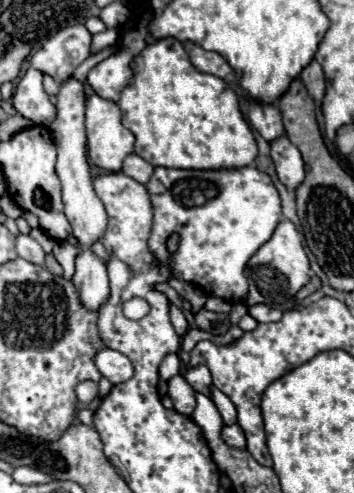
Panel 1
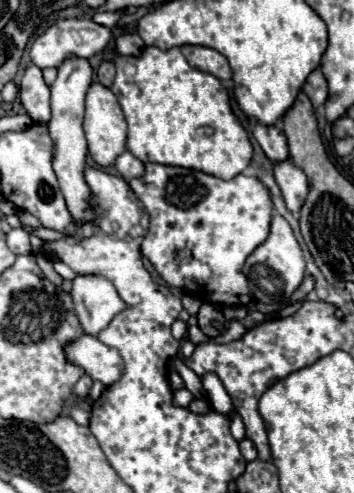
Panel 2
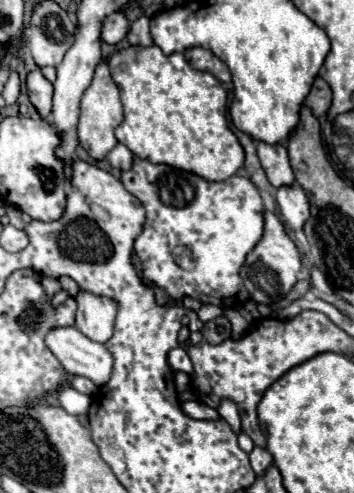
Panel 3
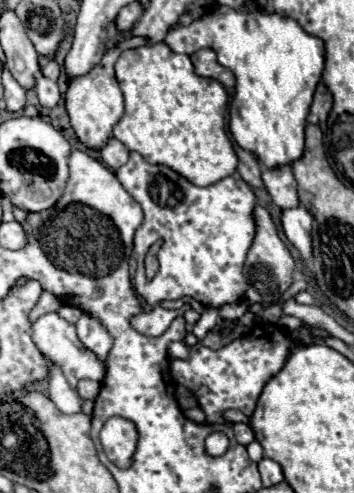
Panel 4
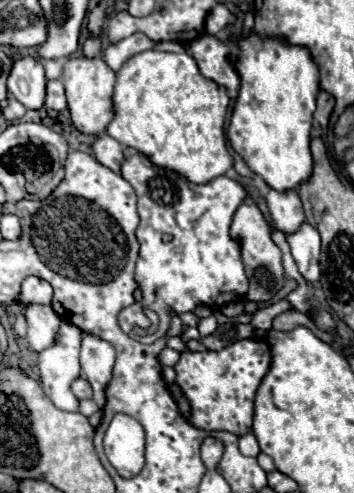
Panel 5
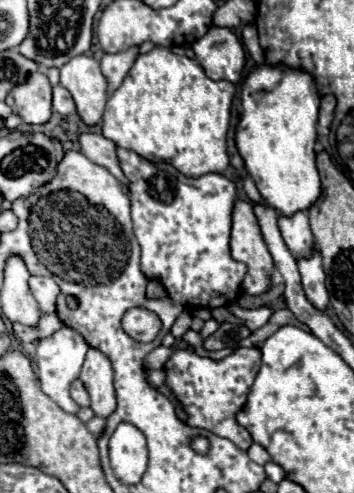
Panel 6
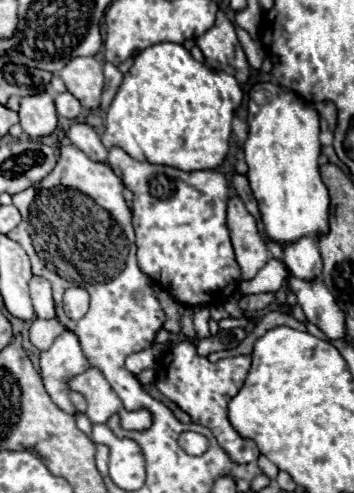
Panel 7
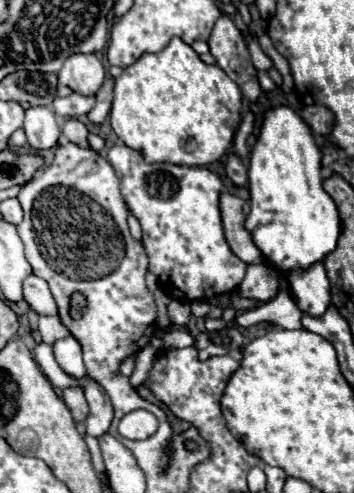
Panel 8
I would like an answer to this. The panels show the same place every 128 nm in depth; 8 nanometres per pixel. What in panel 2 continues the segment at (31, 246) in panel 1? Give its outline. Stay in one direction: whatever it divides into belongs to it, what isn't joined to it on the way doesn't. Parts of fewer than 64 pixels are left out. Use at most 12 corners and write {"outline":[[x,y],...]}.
{"outline":[[12,228],[6,242],[14,254],[28,254],[30,236],[22,228]]}

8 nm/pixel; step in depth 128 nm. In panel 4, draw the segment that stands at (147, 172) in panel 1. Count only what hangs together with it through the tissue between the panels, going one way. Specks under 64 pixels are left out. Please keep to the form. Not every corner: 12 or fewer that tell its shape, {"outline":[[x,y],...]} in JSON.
{"outline":[[116,138],[100,148],[102,162],[116,172],[128,162],[128,148]]}

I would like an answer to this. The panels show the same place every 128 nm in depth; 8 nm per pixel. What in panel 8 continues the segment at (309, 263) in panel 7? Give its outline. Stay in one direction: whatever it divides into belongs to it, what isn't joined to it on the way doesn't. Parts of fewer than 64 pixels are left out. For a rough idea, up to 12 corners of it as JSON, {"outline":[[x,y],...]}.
{"outline":[[324,264],[290,272],[300,312],[324,316],[332,304]]}

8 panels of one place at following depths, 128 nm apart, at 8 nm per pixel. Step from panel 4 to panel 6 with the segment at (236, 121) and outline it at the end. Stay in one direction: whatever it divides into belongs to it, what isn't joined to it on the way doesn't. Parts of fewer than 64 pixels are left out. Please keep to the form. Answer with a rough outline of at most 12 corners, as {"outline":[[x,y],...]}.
{"outline":[[248,74],[236,146],[282,216],[322,196],[312,76]]}

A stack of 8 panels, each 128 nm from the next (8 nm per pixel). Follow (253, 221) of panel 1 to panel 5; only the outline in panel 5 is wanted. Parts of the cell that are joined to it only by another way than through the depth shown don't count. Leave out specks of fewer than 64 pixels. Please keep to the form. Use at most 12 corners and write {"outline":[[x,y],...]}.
{"outline":[[124,148],[138,196],[136,282],[160,318],[120,314],[166,336],[168,308],[216,310],[248,292],[236,180],[194,186]]}

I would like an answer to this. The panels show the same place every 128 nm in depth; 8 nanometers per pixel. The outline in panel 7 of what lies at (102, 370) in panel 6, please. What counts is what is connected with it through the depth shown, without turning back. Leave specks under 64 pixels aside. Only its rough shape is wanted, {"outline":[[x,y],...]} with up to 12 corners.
{"outline":[[96,368],[68,378],[88,400],[92,424],[122,412],[120,398]]}

